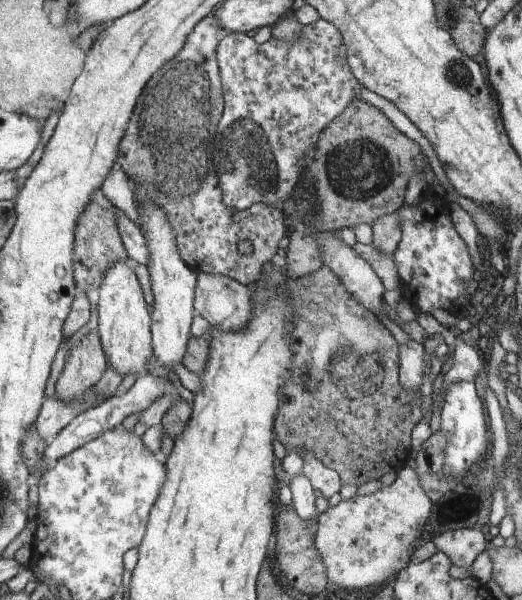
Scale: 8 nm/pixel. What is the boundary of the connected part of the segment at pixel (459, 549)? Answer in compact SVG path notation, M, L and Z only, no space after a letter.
M475 529L446 531L432 540L437 549L445 552L453 564L460 566L461 569L470 568L482 550L486 550L484 534Z

